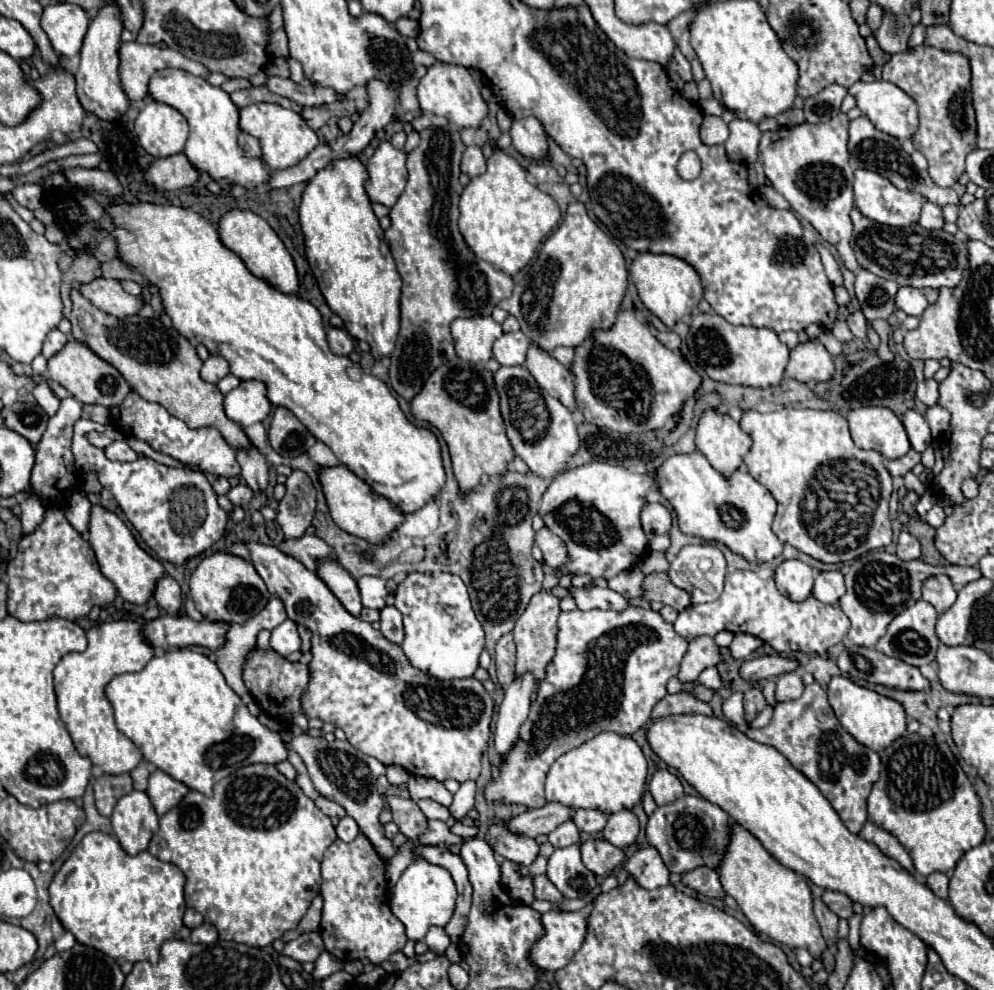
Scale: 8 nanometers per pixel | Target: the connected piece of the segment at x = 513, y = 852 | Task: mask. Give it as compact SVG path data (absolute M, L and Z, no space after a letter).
M507 822L491 824L487 832L487 844L501 856L517 864L531 864L537 854L539 846L533 838L519 838L519 834L511 834L507 830Z

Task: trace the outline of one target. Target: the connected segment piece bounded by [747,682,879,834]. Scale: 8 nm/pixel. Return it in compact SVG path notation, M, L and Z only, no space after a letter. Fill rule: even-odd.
M817 682L807 686L801 698L779 702L775 706L771 724L761 730L749 728L747 736L755 742L779 750L821 790L821 794L831 802L831 806L847 826L847 830L853 834L861 832L861 828L869 820L867 794L871 792L871 786L879 780L879 756L867 746L861 746L849 732L841 728L827 702L827 692Z

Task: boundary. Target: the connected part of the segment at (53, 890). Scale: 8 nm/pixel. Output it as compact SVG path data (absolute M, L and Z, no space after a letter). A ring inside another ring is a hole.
M91 832L81 840L81 844L71 852L67 862L55 874L49 886L49 904L55 910L55 916L59 918L63 928L71 932L77 942L91 946L111 958L125 958L129 962L149 960L151 964L155 964L159 960L161 944L165 940L171 940L183 926L183 886L185 876L175 864L161 862L147 850L129 856L123 852L115 836L105 832Z

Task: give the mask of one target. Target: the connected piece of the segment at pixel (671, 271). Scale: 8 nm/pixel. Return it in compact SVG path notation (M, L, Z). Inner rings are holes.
M639 254L629 268L629 276L635 282L635 288L645 308L655 314L667 328L673 328L683 316L693 314L699 300L703 298L701 278L695 268L667 254Z

